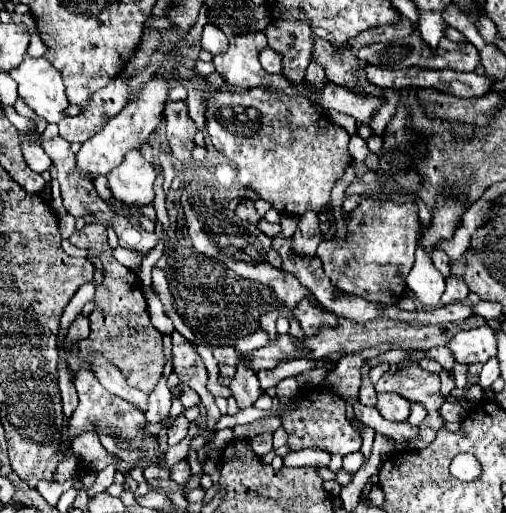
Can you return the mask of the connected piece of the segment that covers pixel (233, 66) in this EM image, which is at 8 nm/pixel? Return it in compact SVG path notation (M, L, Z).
M248 32L248 34L234 34L228 38L228 50L222 52L222 54L216 54L214 56L214 64L216 64L216 72L220 72L224 76L224 80L232 86L246 86L246 88L254 88L254 86L276 86L280 90L284 90L286 94L290 96L310 96L310 92L306 90L306 84L304 84L304 90L292 90L292 86L288 86L288 82L284 82L284 76L282 74L268 74L264 72L264 68L260 66L260 60L258 60L258 52L266 46L266 36L262 32Z

